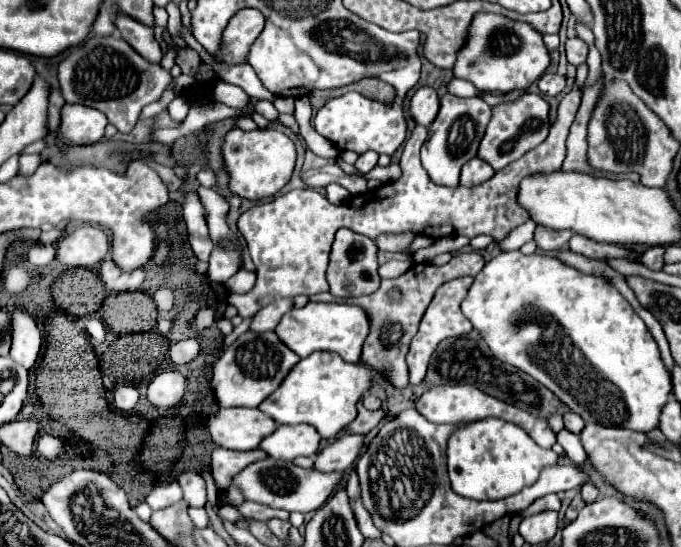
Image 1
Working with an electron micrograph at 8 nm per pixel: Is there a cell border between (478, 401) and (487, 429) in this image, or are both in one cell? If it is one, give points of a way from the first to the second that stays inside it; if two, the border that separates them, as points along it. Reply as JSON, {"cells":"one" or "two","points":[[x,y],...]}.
{"cells":"two","points":[[457,426],[462,423],[473,423],[489,418],[498,418],[522,428],[538,445],[541,445],[541,448],[551,448]]}

